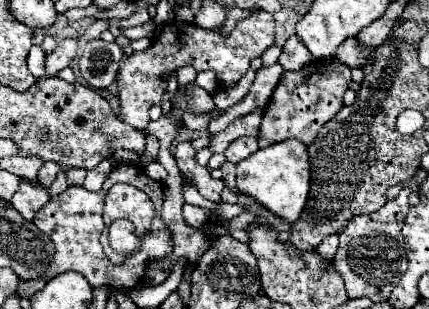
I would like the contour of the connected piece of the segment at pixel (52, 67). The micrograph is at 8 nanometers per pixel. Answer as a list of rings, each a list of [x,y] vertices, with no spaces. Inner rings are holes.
[[[77,39],[61,41],[55,51],[46,55],[45,77],[57,77],[57,73],[75,59],[75,55],[77,55]]]

